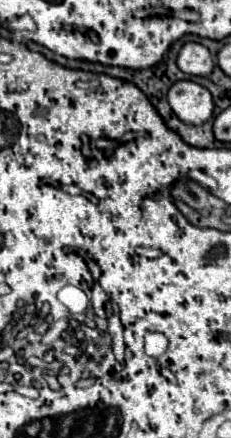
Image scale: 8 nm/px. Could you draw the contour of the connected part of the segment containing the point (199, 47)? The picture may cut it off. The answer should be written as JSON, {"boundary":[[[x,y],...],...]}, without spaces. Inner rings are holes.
{"boundary":[[[187,42],[177,56],[177,66],[191,76],[209,76],[215,64],[211,52],[203,44]]]}

